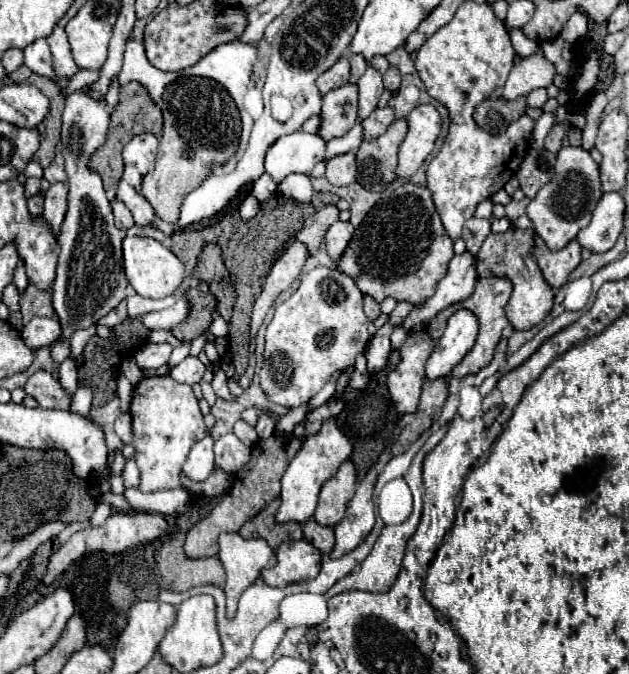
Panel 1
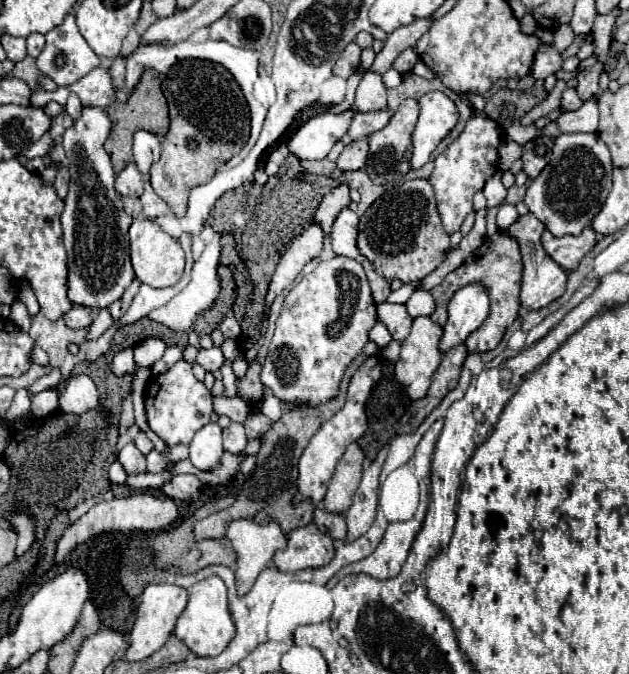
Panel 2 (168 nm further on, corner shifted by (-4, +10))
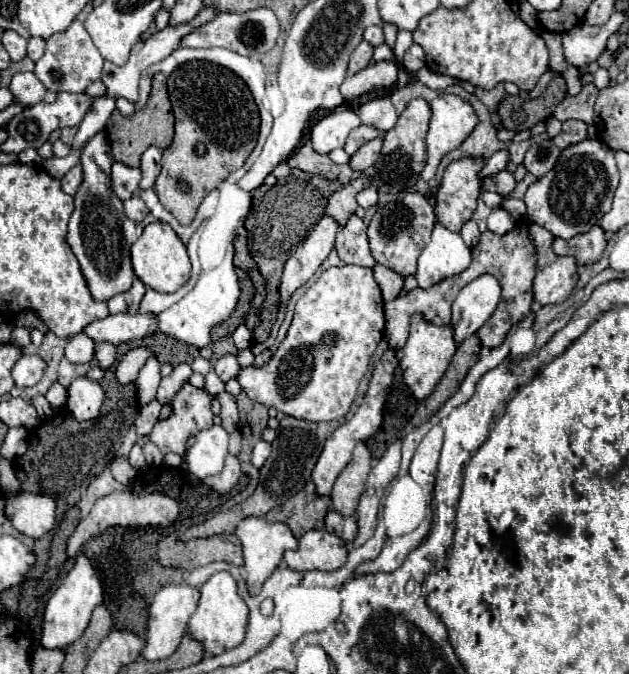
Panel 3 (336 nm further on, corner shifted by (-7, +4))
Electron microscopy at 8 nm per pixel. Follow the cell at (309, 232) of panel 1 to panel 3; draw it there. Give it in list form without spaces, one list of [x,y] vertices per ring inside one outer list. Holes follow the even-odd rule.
[[[358,177],[354,181],[350,181],[346,187],[342,187],[340,191],[336,191],[330,199],[328,199],[328,207],[326,213],[332,215],[340,225],[344,225],[348,221],[348,217],[356,211],[358,203],[356,203],[356,193],[362,191],[364,187],[370,185],[370,177]]]

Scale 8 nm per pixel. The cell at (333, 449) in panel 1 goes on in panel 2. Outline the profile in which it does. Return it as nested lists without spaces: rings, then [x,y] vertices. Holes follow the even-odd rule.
[[[369,357],[357,371],[355,375],[351,377],[349,381],[349,389],[347,389],[347,399],[345,399],[345,407],[335,413],[329,421],[325,421],[319,431],[311,437],[309,445],[305,447],[301,459],[299,459],[299,477],[297,477],[297,495],[295,499],[309,499],[313,501],[315,505],[319,505],[325,497],[325,489],[327,489],[327,483],[339,463],[339,459],[343,457],[347,445],[351,445],[353,441],[357,441],[365,431],[367,431],[367,417],[365,417],[365,401],[367,401],[367,395],[371,391],[371,387],[379,381],[381,377],[381,363],[379,363],[379,357]]]

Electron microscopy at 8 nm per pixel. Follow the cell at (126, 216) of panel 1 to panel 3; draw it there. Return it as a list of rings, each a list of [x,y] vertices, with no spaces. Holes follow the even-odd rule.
[[[136,193],[134,197],[130,197],[128,201],[124,201],[124,211],[126,211],[126,217],[132,219],[134,223],[140,223],[140,221],[148,215],[148,207],[146,207],[146,203],[140,199],[138,193]]]

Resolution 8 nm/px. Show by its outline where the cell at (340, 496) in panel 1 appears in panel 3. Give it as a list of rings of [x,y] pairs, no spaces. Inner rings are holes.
[[[358,443],[354,449],[352,461],[344,467],[332,489],[332,507],[342,515],[354,515],[360,495],[370,473],[370,451],[364,443]]]

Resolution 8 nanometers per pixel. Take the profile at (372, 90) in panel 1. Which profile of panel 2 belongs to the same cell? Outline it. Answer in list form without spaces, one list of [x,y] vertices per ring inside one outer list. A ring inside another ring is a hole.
[[[365,71],[355,93],[357,111],[377,111],[387,107],[387,87],[379,73]]]

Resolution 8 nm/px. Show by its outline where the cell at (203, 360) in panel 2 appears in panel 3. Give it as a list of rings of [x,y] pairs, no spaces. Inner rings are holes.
[[[224,355],[224,357],[220,357],[220,359],[214,363],[214,369],[216,369],[218,377],[220,377],[224,383],[226,383],[228,379],[236,379],[238,373],[242,371],[236,355]]]

